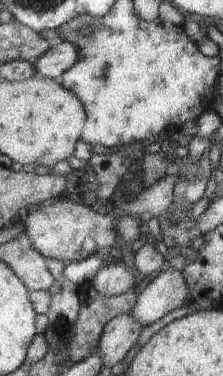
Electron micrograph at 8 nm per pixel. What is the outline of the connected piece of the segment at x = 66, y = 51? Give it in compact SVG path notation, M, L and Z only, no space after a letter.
M62 41L60 45L52 44L33 66L36 74L54 80L76 61L78 61L78 47L72 42Z

